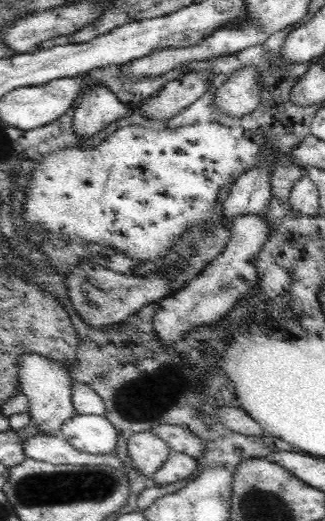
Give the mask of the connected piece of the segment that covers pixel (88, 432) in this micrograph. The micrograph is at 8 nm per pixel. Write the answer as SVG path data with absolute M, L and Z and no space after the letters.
M72 414L61 425L62 436L75 450L93 455L114 452L118 431L105 415Z

